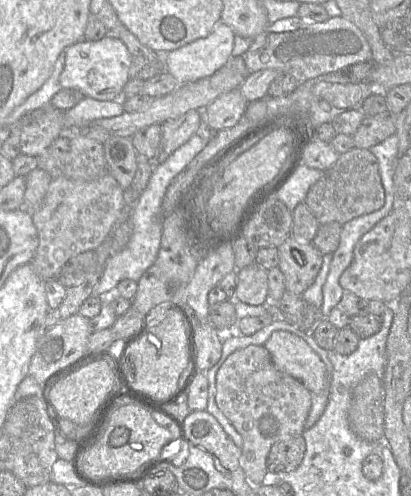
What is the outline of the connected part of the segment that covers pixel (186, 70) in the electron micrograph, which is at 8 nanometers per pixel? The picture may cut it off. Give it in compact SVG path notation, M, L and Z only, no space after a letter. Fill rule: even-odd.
M220 19L206 37L169 51L166 56L166 70L176 78L179 85L208 77L220 69L230 58L234 37L233 30Z

